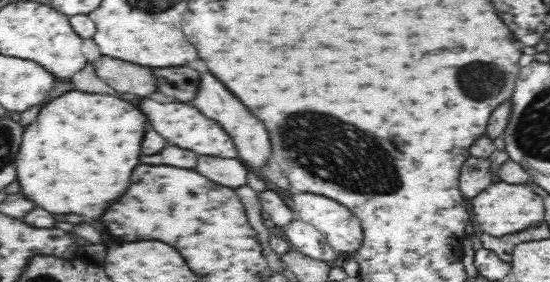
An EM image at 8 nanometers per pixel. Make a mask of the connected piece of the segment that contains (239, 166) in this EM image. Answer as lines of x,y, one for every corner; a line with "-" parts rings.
200,156
196,172
210,178
216,184
238,188
246,183
248,168
240,160
234,158
218,158
218,156

